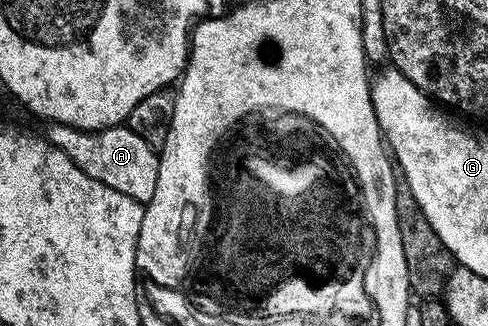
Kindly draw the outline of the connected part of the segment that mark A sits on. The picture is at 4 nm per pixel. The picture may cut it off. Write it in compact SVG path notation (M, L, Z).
M52 124L49 129L46 132L48 141L62 149L72 159L74 166L78 166L82 174L90 174L94 182L102 182L102 186L110 186L110 190L118 190L118 194L126 194L126 198L134 198L143 205L154 198L160 158L157 149L138 138L134 130L117 126L103 128L100 132L83 132L80 128L65 124Z

